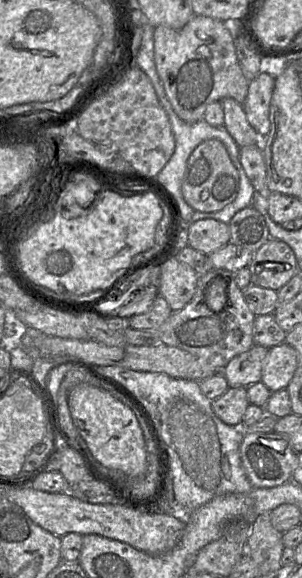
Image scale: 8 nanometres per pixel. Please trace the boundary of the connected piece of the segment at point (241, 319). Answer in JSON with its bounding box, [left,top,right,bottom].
[156,271,255,371]

